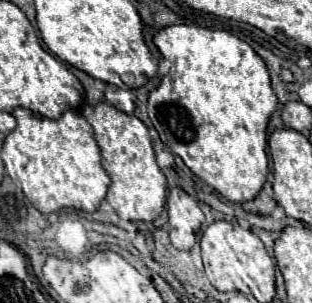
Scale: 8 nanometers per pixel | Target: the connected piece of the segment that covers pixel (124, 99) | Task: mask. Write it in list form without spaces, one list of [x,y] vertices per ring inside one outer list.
[[[106,85],[106,101],[116,109],[131,114],[136,108],[136,97],[130,89],[120,89],[116,85]]]

